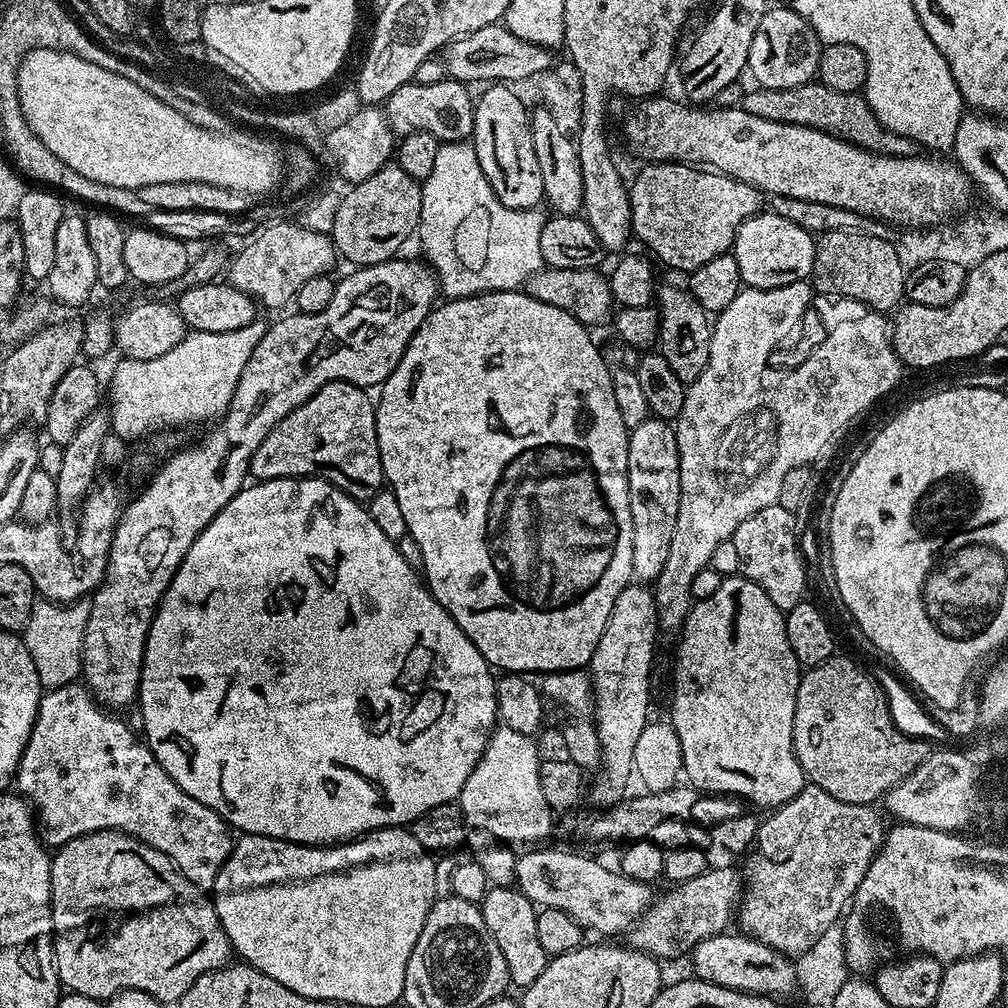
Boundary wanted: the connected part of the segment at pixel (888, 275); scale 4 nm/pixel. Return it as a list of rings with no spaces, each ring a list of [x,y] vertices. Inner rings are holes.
[[[833,227],[824,237],[819,237],[810,283],[825,296],[845,296],[847,300],[857,300],[868,308],[888,314],[905,299],[906,271],[898,260],[895,243],[880,236],[871,236],[866,231]]]

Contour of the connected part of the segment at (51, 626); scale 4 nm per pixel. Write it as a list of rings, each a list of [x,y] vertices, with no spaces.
[[[86,598],[72,605],[37,599],[34,610],[31,611],[30,622],[23,630],[22,639],[30,650],[43,689],[61,688],[79,679],[83,671],[85,630],[91,610],[91,601]]]

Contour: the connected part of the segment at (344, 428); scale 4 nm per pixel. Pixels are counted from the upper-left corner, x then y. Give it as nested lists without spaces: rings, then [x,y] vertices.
[[[345,380],[322,386],[302,406],[298,406],[254,450],[248,467],[251,479],[281,480],[315,476],[328,480],[355,500],[367,502],[385,487],[382,458],[378,450],[376,406],[365,389]]]

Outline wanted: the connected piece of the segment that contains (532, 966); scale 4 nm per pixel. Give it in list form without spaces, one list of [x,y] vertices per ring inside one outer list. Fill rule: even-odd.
[[[515,886],[509,888],[489,887],[482,903],[479,905],[482,918],[486,922],[486,930],[498,942],[498,950],[502,950],[502,958],[506,958],[506,970],[509,981],[517,984],[520,990],[529,988],[536,979],[546,970],[550,959],[546,950],[542,950],[538,939],[538,911],[536,905],[521,894],[520,889]]]

